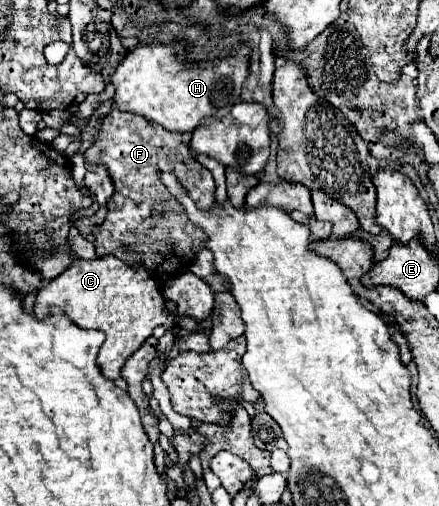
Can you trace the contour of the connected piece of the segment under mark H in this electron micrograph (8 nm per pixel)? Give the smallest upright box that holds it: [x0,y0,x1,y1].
[111,44,249,134]

